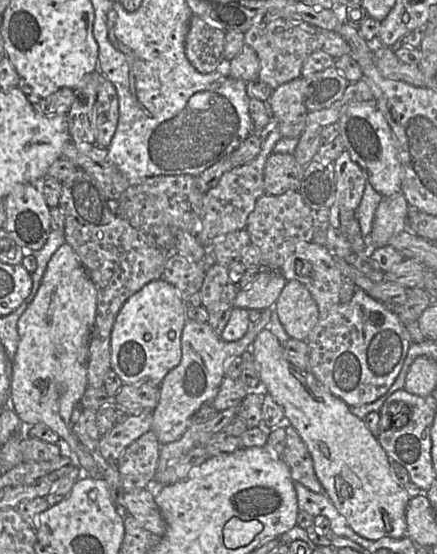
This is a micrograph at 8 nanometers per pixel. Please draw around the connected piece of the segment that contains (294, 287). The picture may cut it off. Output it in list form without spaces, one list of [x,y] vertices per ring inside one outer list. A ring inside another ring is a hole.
[[[297,280],[287,281],[275,309],[287,334],[306,340],[319,321],[319,308],[310,291]]]

